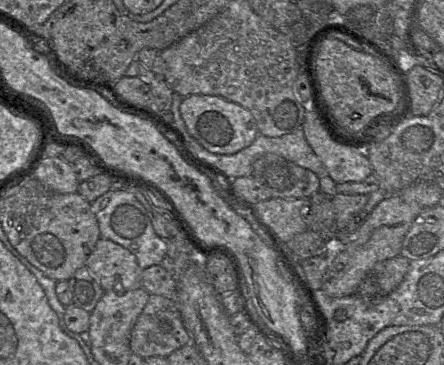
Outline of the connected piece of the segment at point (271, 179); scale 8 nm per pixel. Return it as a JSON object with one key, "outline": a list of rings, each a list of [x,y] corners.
{"outline":[[[272,153],[255,160],[251,177],[268,193],[269,198],[287,200],[309,198],[320,188],[320,179],[315,173]]]}

